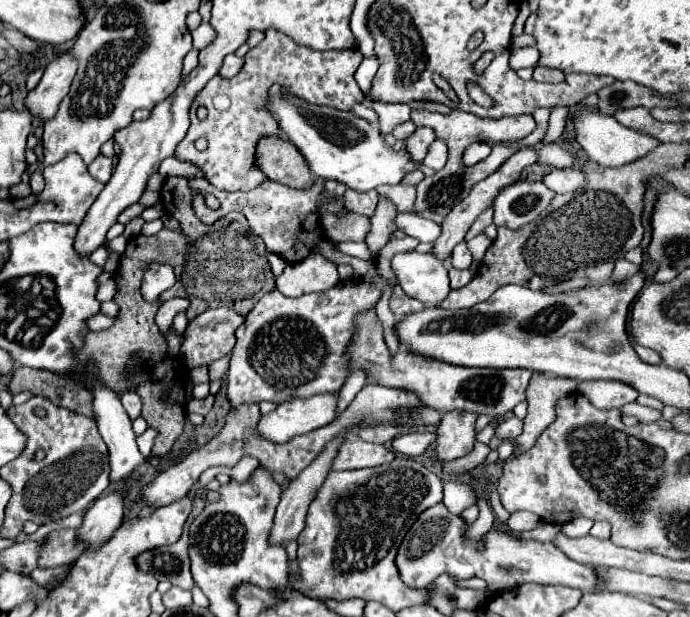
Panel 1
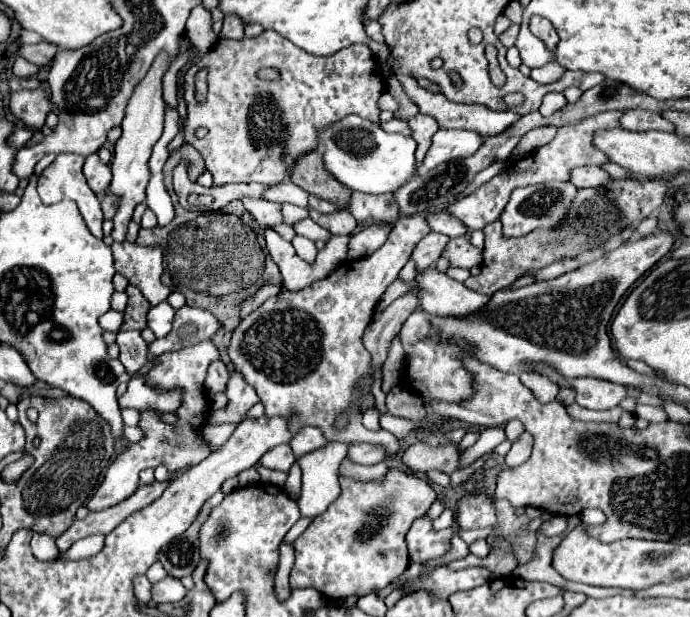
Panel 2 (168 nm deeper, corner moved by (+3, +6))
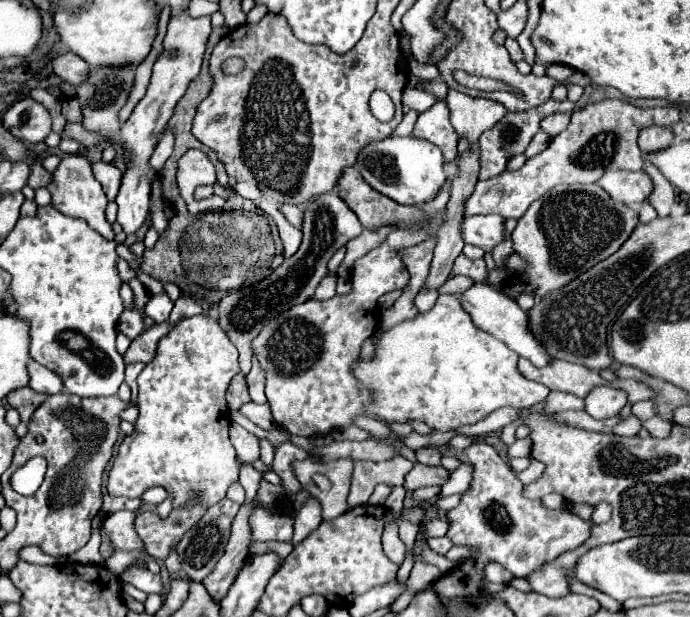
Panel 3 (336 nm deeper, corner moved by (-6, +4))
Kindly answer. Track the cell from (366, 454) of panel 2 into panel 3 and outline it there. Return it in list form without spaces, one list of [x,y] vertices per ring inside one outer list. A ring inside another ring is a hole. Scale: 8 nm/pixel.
[[[306,458],[294,464],[294,472],[304,490],[320,500],[324,520],[334,520],[350,508],[346,504],[346,498],[354,472],[352,458],[340,458],[332,462],[312,462]]]

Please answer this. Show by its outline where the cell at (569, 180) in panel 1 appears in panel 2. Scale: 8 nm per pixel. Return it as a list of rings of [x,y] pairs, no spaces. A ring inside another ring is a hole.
[[[583,166],[571,172],[571,182],[577,188],[593,188],[593,186],[607,186],[613,178],[599,166]]]

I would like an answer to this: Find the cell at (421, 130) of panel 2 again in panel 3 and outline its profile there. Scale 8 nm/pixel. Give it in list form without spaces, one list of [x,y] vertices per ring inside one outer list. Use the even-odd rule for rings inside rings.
[[[436,102],[430,110],[420,112],[412,134],[436,144],[442,150],[446,160],[452,160],[452,156],[456,156],[458,134],[454,132],[454,128],[450,124],[448,108],[444,102]]]

